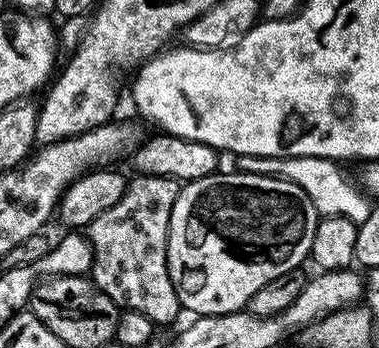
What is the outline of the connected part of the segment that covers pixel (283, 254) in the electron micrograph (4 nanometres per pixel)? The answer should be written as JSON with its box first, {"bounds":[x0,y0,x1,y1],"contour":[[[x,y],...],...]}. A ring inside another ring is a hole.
{"bounds":[168,170,318,316],"contour":[[[233,170],[233,175],[207,175],[195,179],[192,183],[184,183],[178,193],[178,201],[174,201],[174,209],[170,213],[170,229],[168,230],[168,272],[170,281],[174,285],[174,293],[178,293],[178,301],[185,312],[193,311],[193,316],[201,315],[230,315],[233,311],[243,311],[247,308],[250,297],[262,289],[262,285],[270,285],[274,277],[282,277],[282,273],[290,273],[301,266],[303,259],[307,260],[312,254],[314,229],[318,222],[316,207],[306,197],[306,193],[288,179],[281,179],[274,175],[249,175],[247,171]]]}

